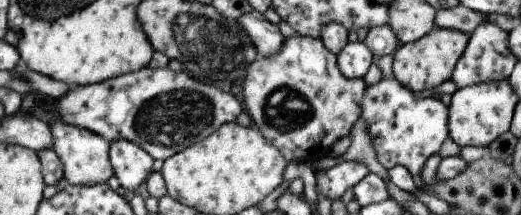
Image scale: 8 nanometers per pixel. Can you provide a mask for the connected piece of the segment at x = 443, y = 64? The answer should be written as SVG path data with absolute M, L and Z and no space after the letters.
M434 27L429 33L412 42L401 44L392 53L392 76L403 86L417 93L435 89L450 79L455 62L468 42L468 36L457 30Z

